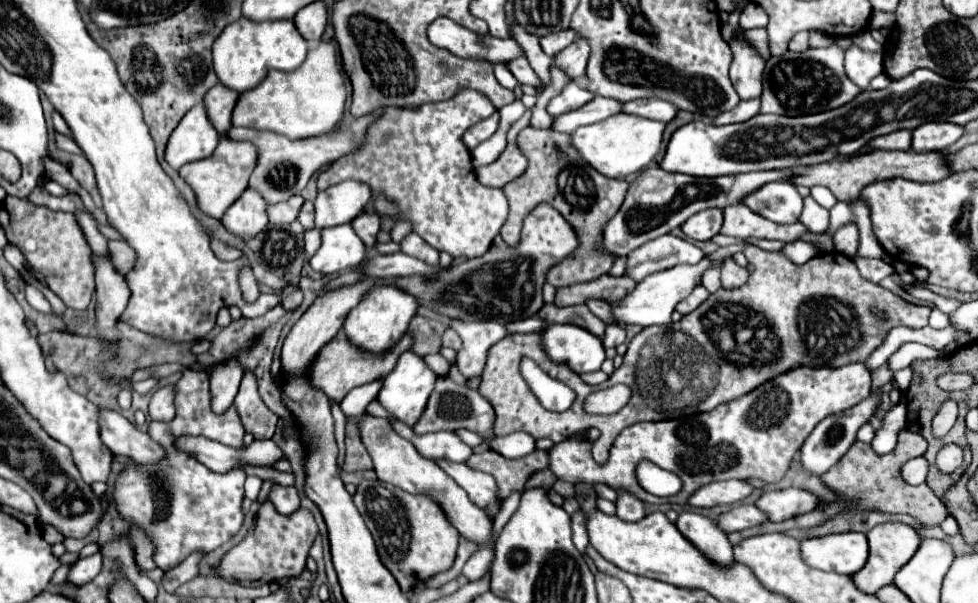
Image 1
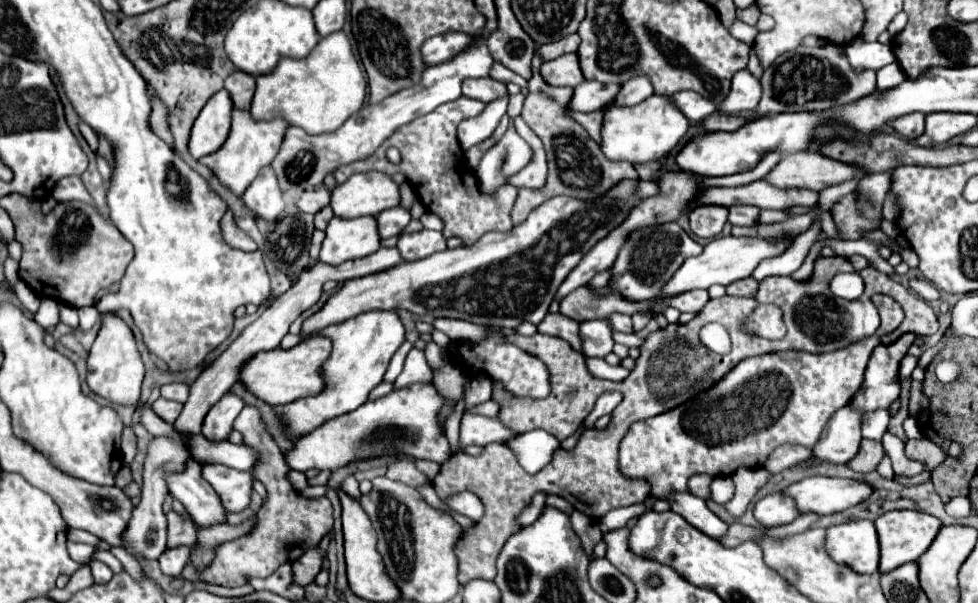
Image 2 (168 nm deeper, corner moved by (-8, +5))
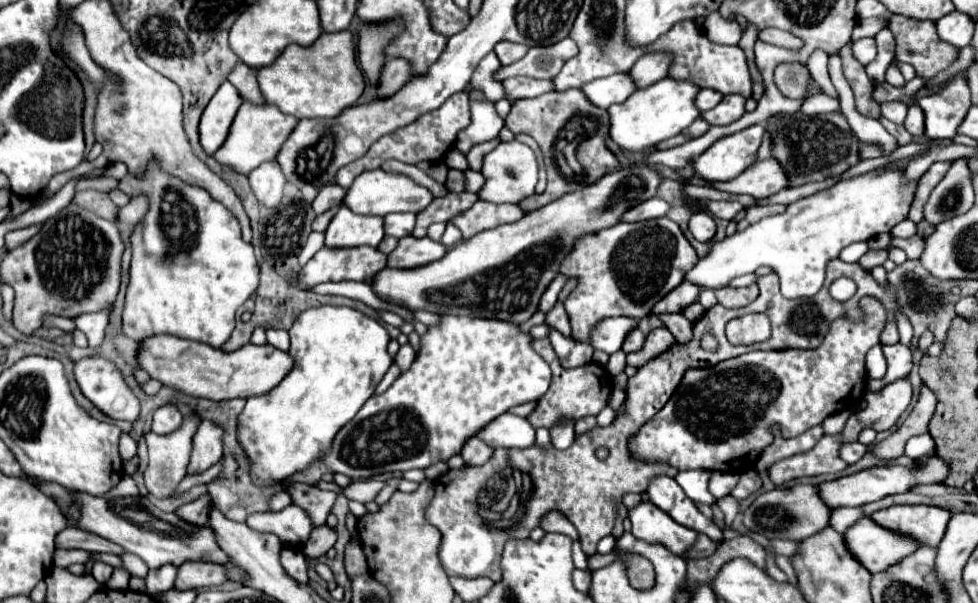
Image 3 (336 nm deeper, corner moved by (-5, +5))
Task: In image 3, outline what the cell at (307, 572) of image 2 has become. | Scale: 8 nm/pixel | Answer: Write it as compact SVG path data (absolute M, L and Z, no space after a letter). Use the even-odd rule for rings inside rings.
M328 524L316 526L312 530L312 534L310 534L310 540L302 546L304 548L304 554L310 556L310 558L320 558L322 554L326 554L334 546L336 538L338 538L336 530L330 528Z

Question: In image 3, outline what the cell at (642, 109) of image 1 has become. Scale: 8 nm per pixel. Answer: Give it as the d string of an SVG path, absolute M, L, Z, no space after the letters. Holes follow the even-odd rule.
M704 88L704 90L700 90L700 94L698 94L698 108L700 108L702 112L704 112L704 110L710 110L710 108L714 108L716 104L720 104L722 98L724 98L724 94L720 94L720 92L716 92L716 90L710 90L710 88Z

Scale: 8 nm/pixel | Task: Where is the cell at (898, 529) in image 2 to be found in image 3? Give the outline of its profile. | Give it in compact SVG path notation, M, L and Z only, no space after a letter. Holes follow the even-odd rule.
M890 506L874 512L870 518L890 530L914 534L922 544L938 546L952 512L940 506Z

